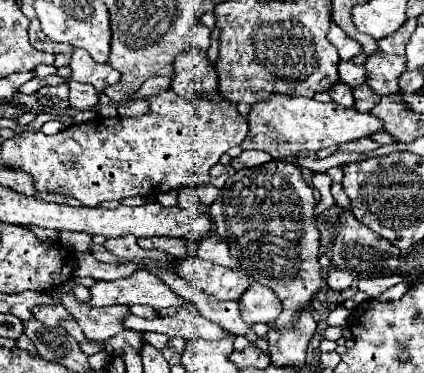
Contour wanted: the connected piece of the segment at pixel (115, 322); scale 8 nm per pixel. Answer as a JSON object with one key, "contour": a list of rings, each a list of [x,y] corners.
{"contour":[[[74,294],[62,296],[62,306],[74,314],[74,320],[82,328],[82,334],[88,340],[108,340],[124,330],[122,318],[128,314],[128,306],[108,306],[108,308],[94,308],[94,306],[82,306]]]}

